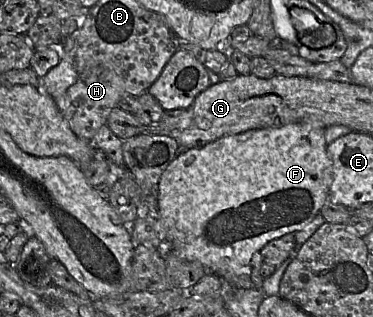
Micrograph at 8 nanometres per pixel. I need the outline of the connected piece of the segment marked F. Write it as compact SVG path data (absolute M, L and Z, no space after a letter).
M294 122L224 136L202 147L187 149L180 153L165 169L158 183L157 221L159 222L160 240L158 252L161 257L164 259L167 256L175 255L188 261L198 261L207 269L207 273L213 273L221 278L222 296L229 290L233 291L234 289L221 277L221 269L249 267L254 254L260 252L268 242L304 229L320 213L325 199L329 197L329 188L333 181L332 161L327 153L324 131L325 128L311 123Z

